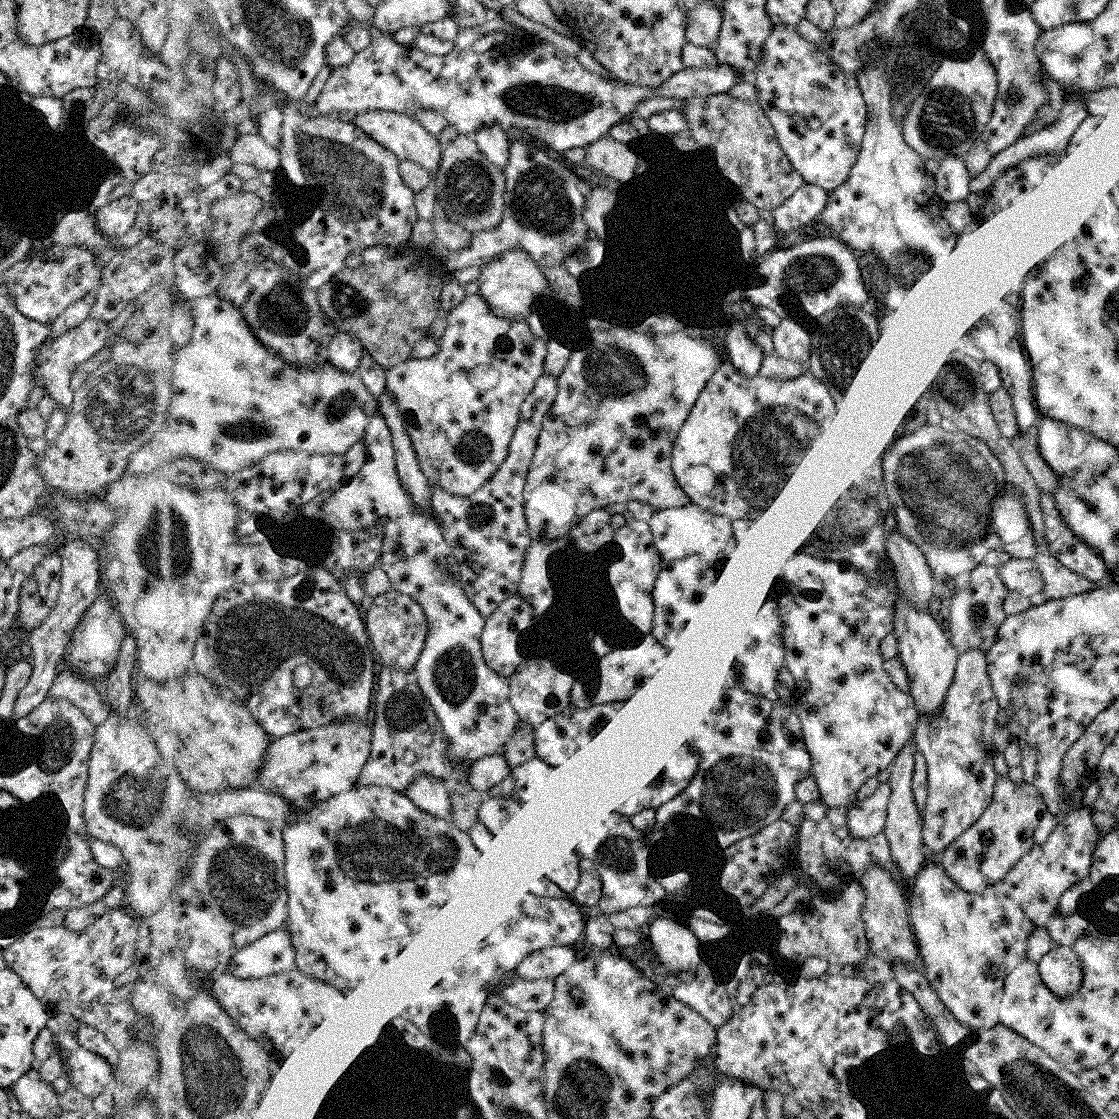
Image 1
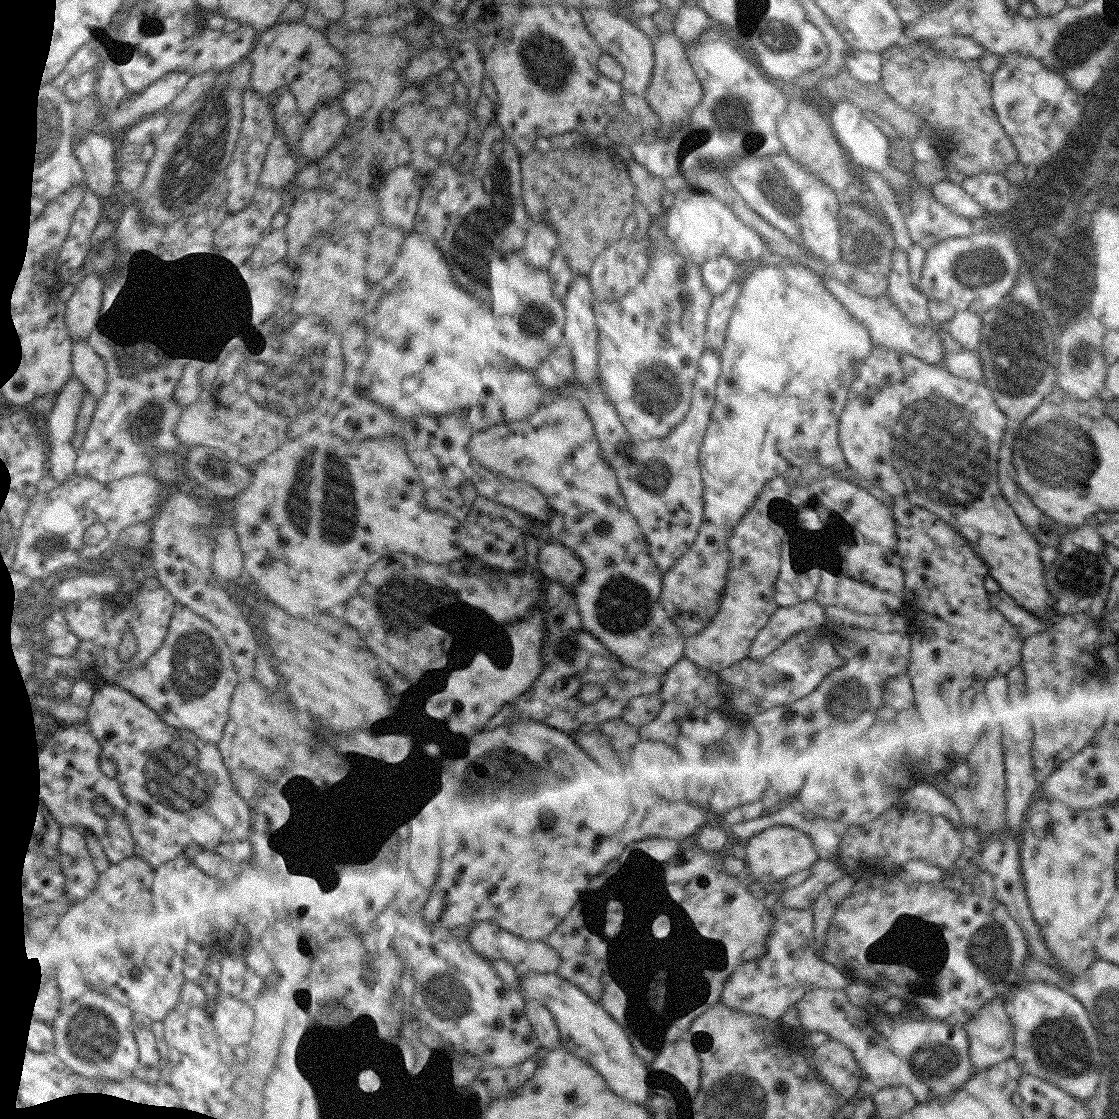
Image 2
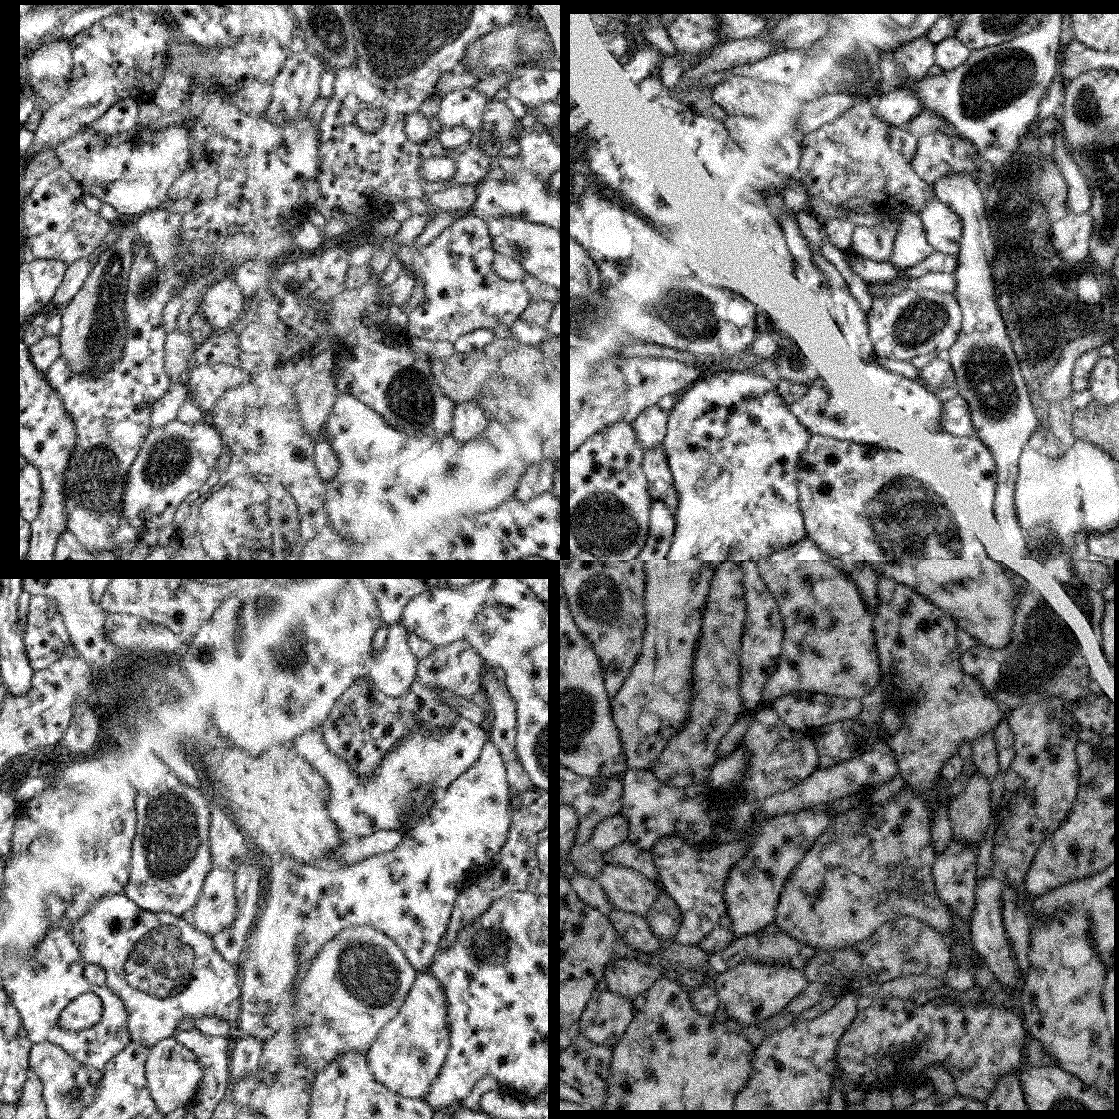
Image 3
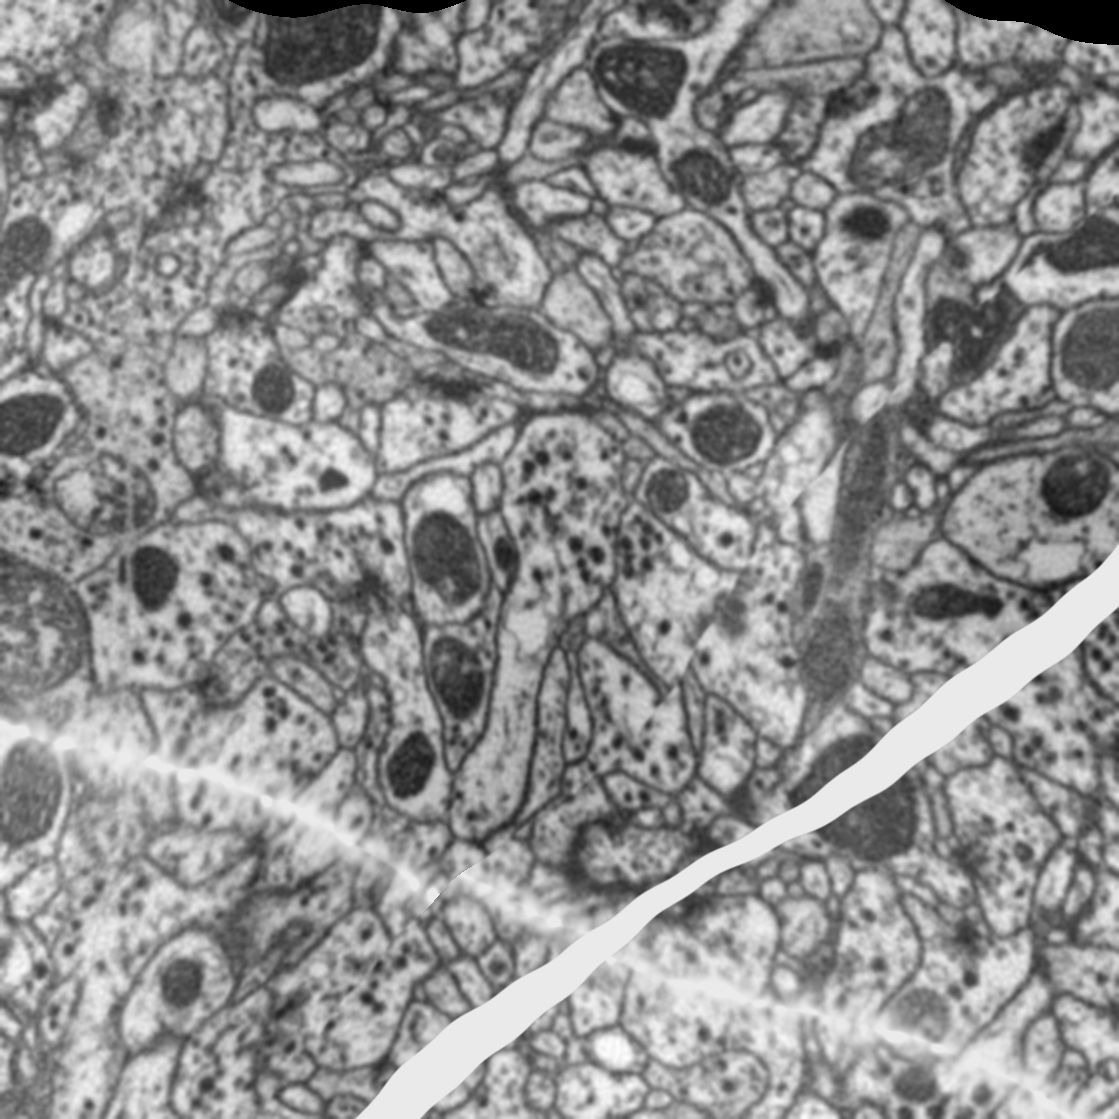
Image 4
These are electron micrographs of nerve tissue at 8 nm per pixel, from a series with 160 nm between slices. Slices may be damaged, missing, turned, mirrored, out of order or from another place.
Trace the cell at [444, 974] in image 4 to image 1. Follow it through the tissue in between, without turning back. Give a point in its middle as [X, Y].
[549, 964]

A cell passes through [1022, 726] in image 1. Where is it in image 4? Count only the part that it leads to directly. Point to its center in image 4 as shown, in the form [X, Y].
[1003, 831]

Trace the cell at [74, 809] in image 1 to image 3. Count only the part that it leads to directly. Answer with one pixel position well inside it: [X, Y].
[170, 858]

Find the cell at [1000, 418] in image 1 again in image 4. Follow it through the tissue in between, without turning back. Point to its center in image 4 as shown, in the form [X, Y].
[920, 480]

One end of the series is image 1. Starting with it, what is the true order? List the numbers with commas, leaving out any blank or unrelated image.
1, 2, 3, 4

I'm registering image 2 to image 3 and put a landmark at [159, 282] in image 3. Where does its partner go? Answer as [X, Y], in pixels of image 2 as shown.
[271, 99]

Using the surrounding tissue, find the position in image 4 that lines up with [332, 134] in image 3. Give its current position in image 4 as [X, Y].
[223, 117]

